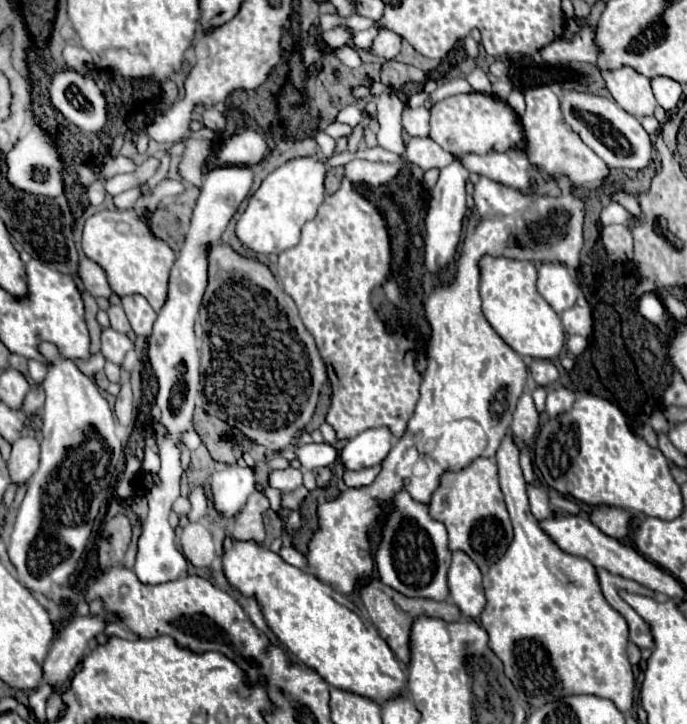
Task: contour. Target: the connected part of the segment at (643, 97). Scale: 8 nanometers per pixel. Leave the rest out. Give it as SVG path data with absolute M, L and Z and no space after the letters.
M630 66L618 70L600 70L612 98L632 116L652 116L656 98L650 80Z

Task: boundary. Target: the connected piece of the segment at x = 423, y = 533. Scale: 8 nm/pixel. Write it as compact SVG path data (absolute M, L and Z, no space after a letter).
M400 492L388 508L386 526L382 530L382 542L374 556L380 580L408 598L430 598L438 602L446 600L446 574L450 568L450 556L452 554L448 550L446 528L434 518L430 518L428 506Z

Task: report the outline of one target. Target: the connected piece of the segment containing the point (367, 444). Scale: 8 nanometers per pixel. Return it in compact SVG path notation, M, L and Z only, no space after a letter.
M368 428L346 442L344 450L340 452L340 460L348 470L360 470L368 466L380 464L388 450L392 448L392 432L390 428Z

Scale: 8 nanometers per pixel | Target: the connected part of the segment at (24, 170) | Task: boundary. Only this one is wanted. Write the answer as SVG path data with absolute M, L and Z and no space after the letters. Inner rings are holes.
M34 124L32 132L20 140L14 150L8 152L8 182L12 182L16 188L28 190L32 194L44 194L44 196L56 196L64 194L64 182L62 182L62 162L58 148L38 124ZM38 174L42 174L42 182L38 182Z

